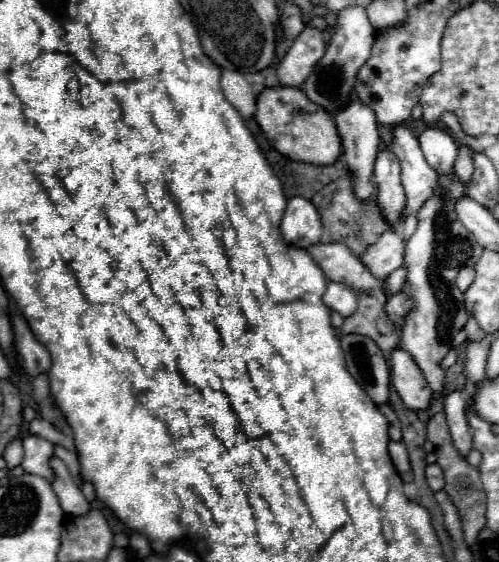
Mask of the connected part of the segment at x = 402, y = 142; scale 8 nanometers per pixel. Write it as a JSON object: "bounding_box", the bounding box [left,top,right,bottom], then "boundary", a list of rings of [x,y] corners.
{"bounding_box":[391,126,439,212],"boundary":[[[397,126],[393,132],[391,150],[395,150],[401,162],[401,182],[407,196],[407,208],[417,212],[429,198],[435,196],[439,188],[439,176],[423,158],[419,142],[411,130]]]}

